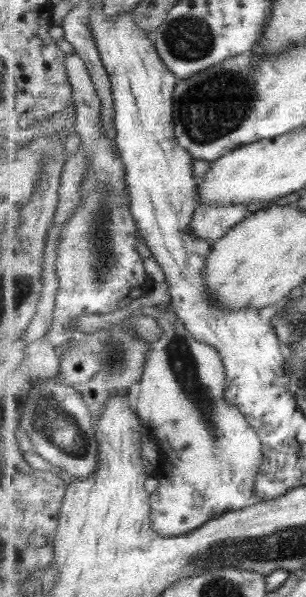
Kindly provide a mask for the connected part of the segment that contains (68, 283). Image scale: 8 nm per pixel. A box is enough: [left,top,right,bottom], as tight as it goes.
[44,53,151,346]

